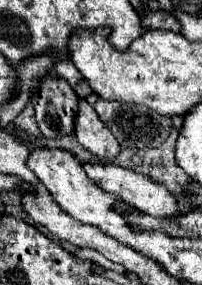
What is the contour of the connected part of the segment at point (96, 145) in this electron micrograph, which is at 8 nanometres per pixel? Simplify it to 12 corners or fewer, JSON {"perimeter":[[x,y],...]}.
{"perimeter":[[81,100],[75,138],[83,148],[111,162],[119,142]]}

